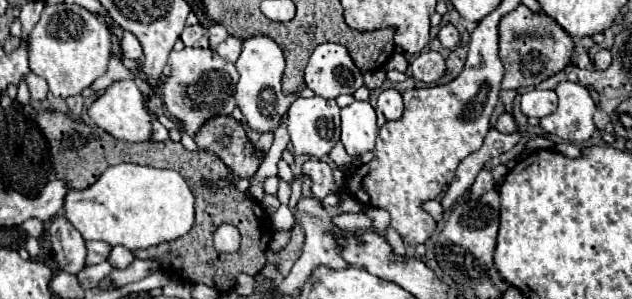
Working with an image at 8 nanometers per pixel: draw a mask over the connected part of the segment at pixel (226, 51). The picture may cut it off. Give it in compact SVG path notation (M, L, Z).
M229 36L225 42L221 42L221 44L217 46L217 54L223 56L223 58L227 58L229 62L235 62L235 60L239 58L239 54L241 54L241 44L243 44L241 38Z

